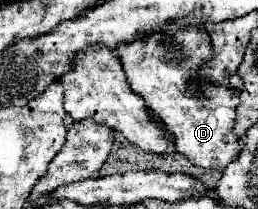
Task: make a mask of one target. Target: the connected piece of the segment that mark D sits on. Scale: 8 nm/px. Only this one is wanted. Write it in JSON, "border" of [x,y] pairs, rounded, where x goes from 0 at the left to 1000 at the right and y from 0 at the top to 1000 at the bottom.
{"border":[[[717,124],[709,144],[632,144],[616,182],[554,182],[508,220],[461,220],[461,287],[492,383],[539,459],[562,469],[570,517],[609,545],[640,612],[678,651],[686,727],[725,746],[779,804],[872,804],[926,746],[934,689],[903,632],[919,431],[864,431],[864,411],[787,411],[787,469],[756,469],[725,431],[740,335],[818,258],[787,124]]]}

